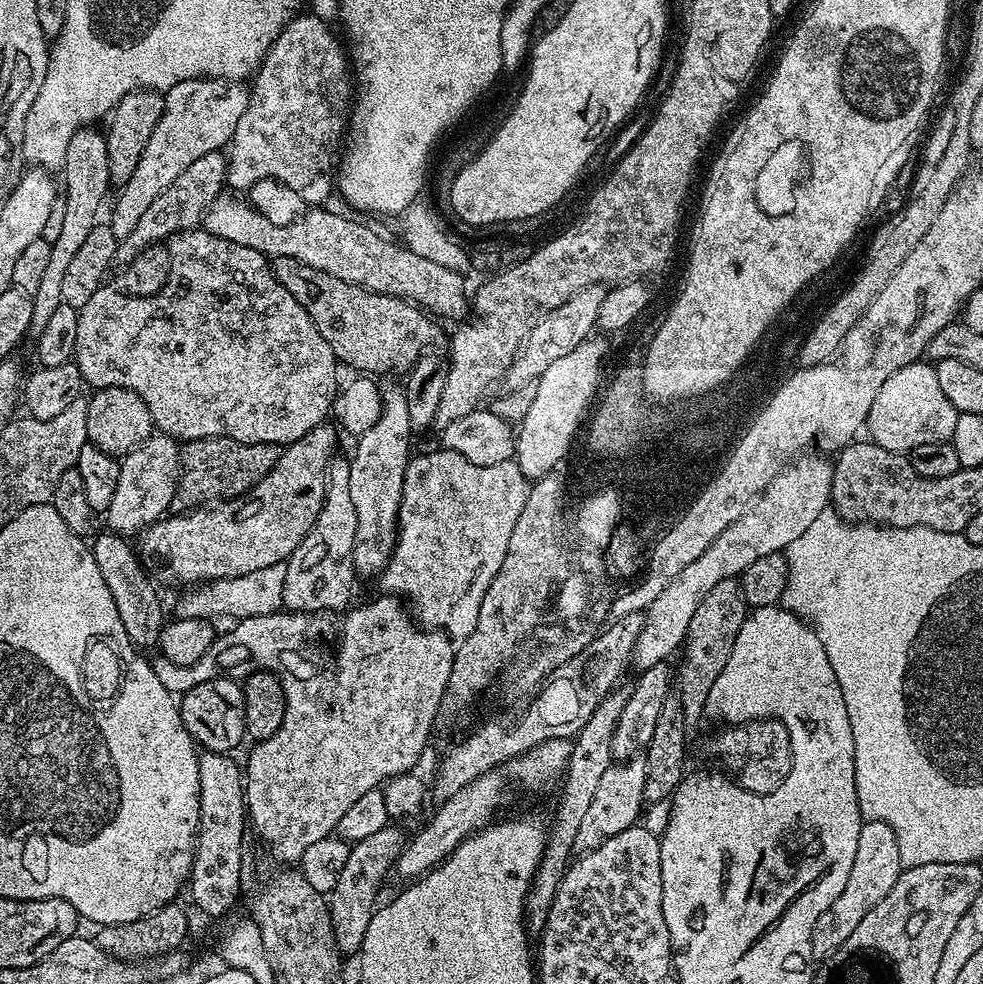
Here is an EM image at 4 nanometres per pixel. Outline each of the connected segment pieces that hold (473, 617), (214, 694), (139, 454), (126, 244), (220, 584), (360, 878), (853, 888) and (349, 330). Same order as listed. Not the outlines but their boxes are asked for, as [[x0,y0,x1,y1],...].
[[382,451,530,642],[178,676,246,753],[106,434,181,538],[115,151,227,266],[170,563,286,621],[328,826,406,954],[812,820,902,962],[271,257,440,374]]

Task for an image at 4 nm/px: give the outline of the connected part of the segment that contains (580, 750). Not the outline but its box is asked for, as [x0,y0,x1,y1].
[524,686,629,933]

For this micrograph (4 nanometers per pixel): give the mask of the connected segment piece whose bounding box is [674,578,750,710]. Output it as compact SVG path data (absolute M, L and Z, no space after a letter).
M733 578L718 582L702 602L698 602L698 610L694 610L694 618L690 618L688 633L682 645L682 657L684 661L680 669L675 669L674 680L680 690L678 696L685 705L704 708L706 698L710 694L710 686L722 669L726 667L726 661L734 650L734 638L738 638L738 630L742 630L742 622L747 618L750 609L746 598L742 594L742 586L739 579Z

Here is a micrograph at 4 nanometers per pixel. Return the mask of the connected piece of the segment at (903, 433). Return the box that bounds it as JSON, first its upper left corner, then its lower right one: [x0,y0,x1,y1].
[866,362,962,454]

